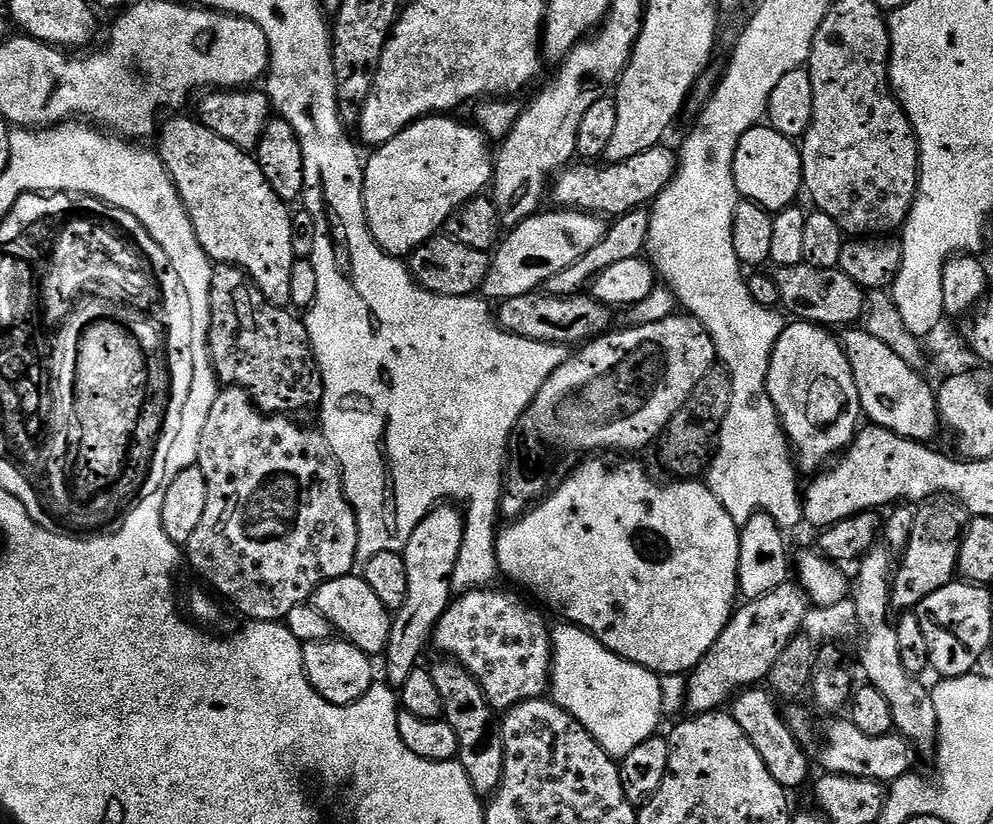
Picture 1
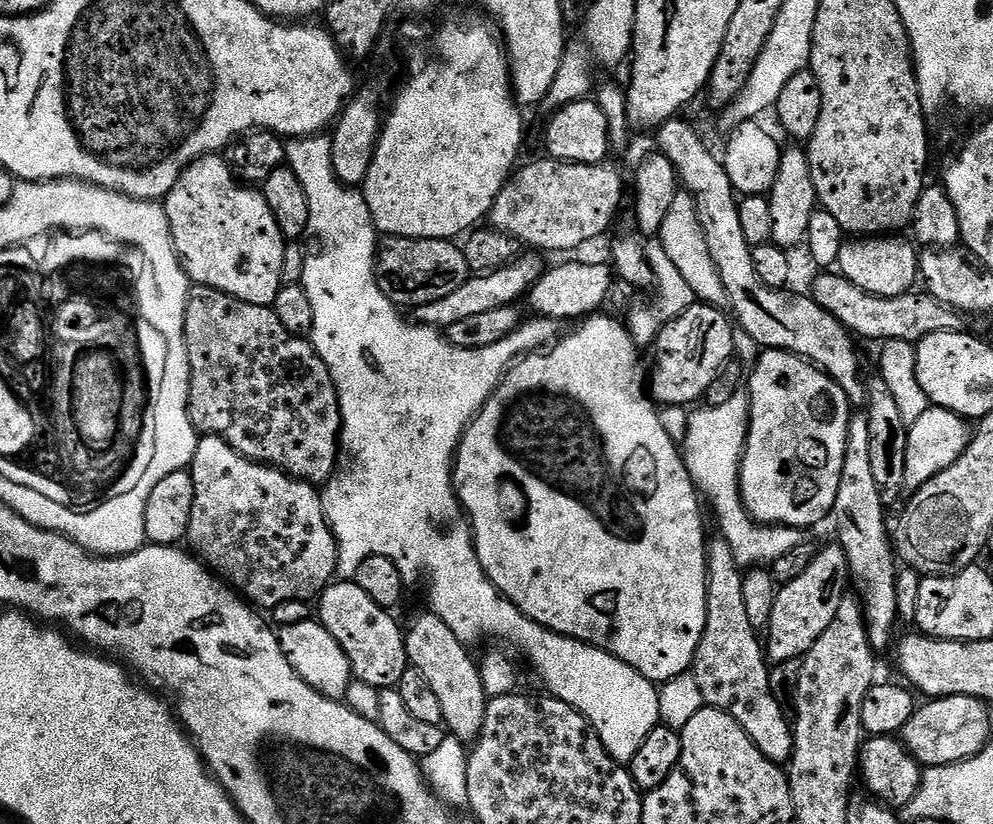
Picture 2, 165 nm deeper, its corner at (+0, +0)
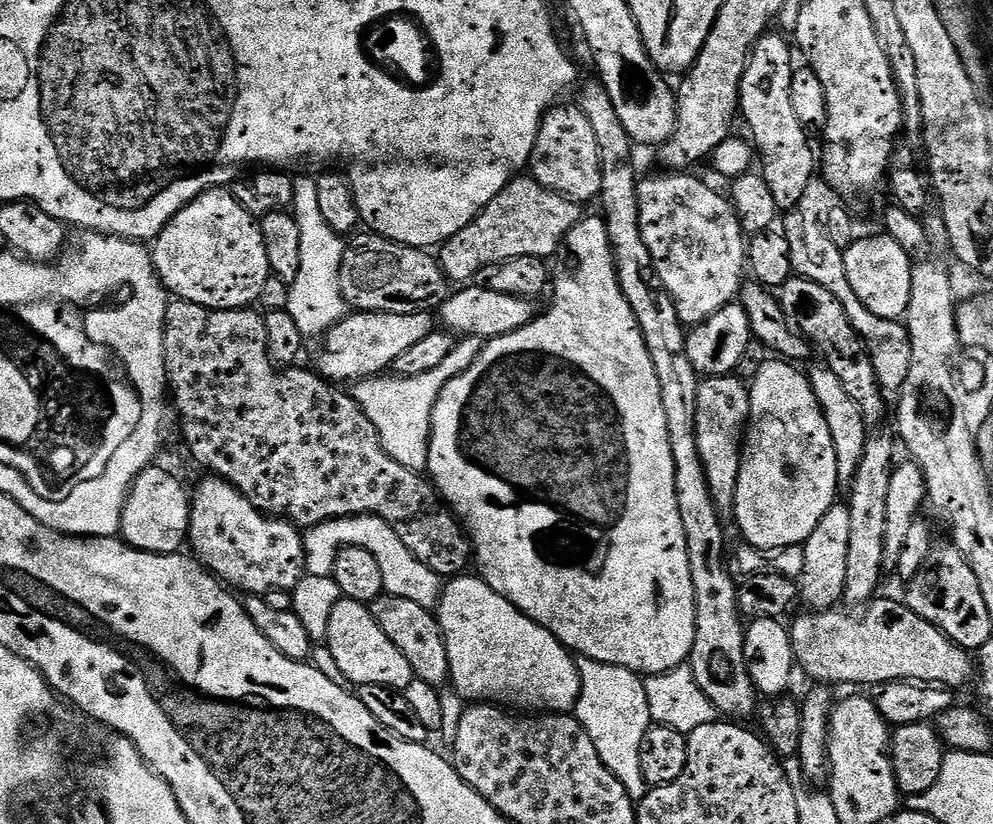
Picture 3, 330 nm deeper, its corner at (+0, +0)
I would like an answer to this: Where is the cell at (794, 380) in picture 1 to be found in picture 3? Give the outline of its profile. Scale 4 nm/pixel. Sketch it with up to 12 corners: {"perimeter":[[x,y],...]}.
{"perimeter":[[807,375],[750,381],[736,524],[763,554],[837,503],[834,438]]}

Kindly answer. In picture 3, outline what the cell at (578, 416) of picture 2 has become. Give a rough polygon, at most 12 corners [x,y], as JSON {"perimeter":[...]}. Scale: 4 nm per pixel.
{"perimeter":[[603,219],[438,396],[480,579],[641,677],[696,633]]}

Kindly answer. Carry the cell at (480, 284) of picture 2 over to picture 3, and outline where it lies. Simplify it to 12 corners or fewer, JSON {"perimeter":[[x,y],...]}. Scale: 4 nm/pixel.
{"perimeter":[[353,311],[319,337],[315,371],[387,373],[437,331],[431,311]]}

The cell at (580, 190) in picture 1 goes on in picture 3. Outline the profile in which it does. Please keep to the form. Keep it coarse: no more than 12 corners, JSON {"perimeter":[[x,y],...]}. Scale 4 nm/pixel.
{"perimeter":[[517,175],[438,248],[449,281],[549,258],[581,205]]}

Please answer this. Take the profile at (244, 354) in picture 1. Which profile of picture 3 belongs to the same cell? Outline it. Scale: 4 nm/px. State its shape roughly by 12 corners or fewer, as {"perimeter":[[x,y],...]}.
{"perimeter":[[173,299],[188,452],[307,530],[380,516],[442,578],[472,542],[251,307]]}

